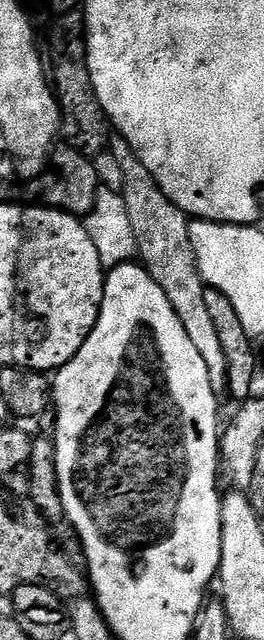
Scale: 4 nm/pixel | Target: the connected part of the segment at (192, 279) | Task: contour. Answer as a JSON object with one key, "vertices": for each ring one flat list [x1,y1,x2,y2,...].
{"vertices":[[113,135,110,140,110,151,114,158,118,158,118,167,122,169,124,183,123,197,126,214,129,215,137,239,137,253,139,263,162,286,162,294,170,298,170,306,174,306,174,314,178,314,178,322,190,334,190,342,202,354,202,362,206,362,206,370,210,370,212,389,217,394,223,393,228,387,228,363,226,350,222,350,222,341,218,338,218,329,210,318,210,309,206,307,206,285,202,274,198,270,198,262,194,254,194,246,190,242,188,229,189,217,154,182,154,174,138,162,138,154,134,154,132,147,120,137]]}

